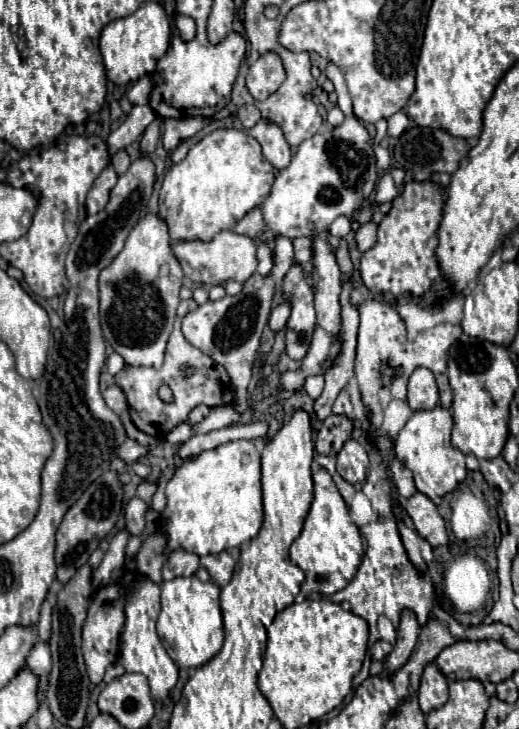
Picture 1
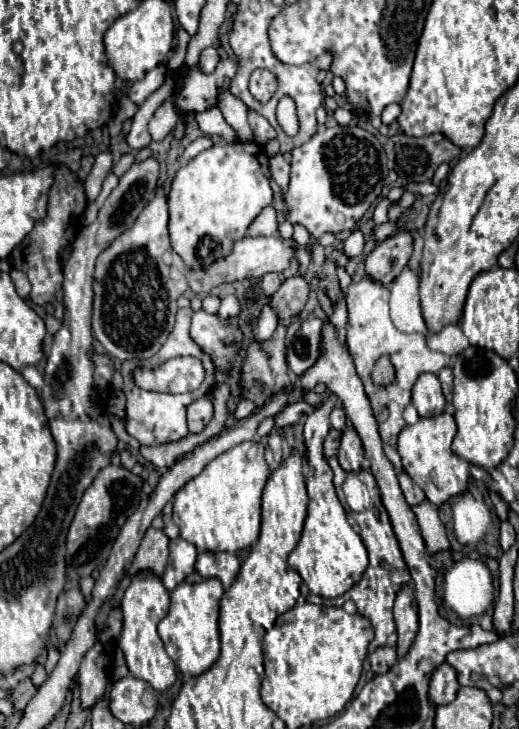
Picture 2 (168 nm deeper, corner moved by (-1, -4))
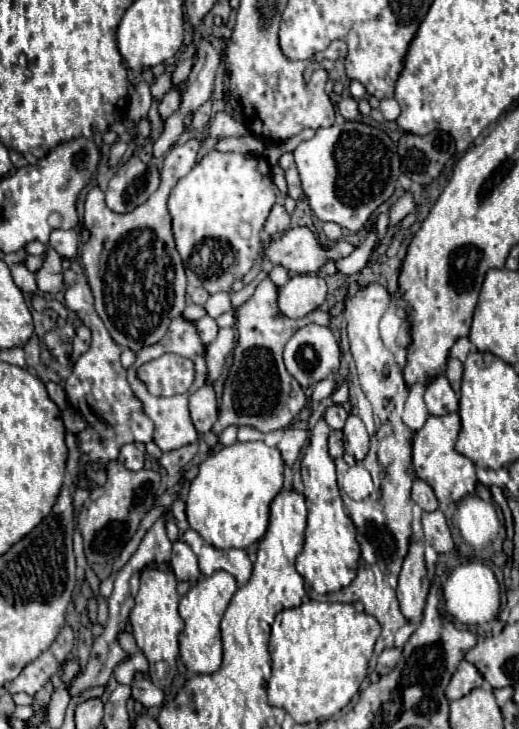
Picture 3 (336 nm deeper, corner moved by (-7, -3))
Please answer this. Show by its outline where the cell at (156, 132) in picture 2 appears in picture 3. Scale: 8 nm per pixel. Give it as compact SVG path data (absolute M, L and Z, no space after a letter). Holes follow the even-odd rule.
M172 89L172 91L168 91L168 93L164 95L164 99L162 99L160 107L158 107L158 113L160 113L162 121L168 119L174 111L178 111L178 107L180 107L180 93Z

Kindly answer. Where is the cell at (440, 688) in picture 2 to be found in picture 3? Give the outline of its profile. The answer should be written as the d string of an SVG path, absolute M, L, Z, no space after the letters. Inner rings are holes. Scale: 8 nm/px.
M462 661L458 665L458 671L456 675L450 679L450 685L446 687L446 697L452 701L452 699L460 699L464 695L468 695L472 689L484 685L484 679L480 675L480 671L468 663L468 661Z

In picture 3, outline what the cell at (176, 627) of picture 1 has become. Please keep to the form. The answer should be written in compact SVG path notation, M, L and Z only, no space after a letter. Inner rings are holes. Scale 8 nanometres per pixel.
M214 571L214 575L198 579L198 583L180 599L180 617L184 619L184 631L180 633L180 660L192 673L214 673L222 665L222 641L220 641L220 621L222 615L236 593L236 579L228 571Z

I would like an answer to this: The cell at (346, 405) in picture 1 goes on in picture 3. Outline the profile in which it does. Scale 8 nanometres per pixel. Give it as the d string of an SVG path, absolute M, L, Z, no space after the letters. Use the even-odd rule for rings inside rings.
M330 405L324 411L324 421L328 423L330 429L342 429L346 417L348 417L348 411L342 405Z

